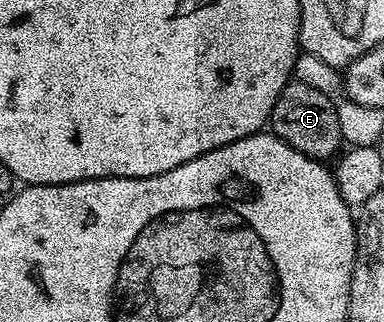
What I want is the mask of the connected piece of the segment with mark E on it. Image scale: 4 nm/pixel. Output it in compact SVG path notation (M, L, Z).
M291 79L286 89L276 98L276 106L272 106L268 128L285 144L313 160L326 162L329 161L329 156L337 157L344 144L335 101L320 94L320 90L314 89L313 86L304 86L304 82L296 79Z

